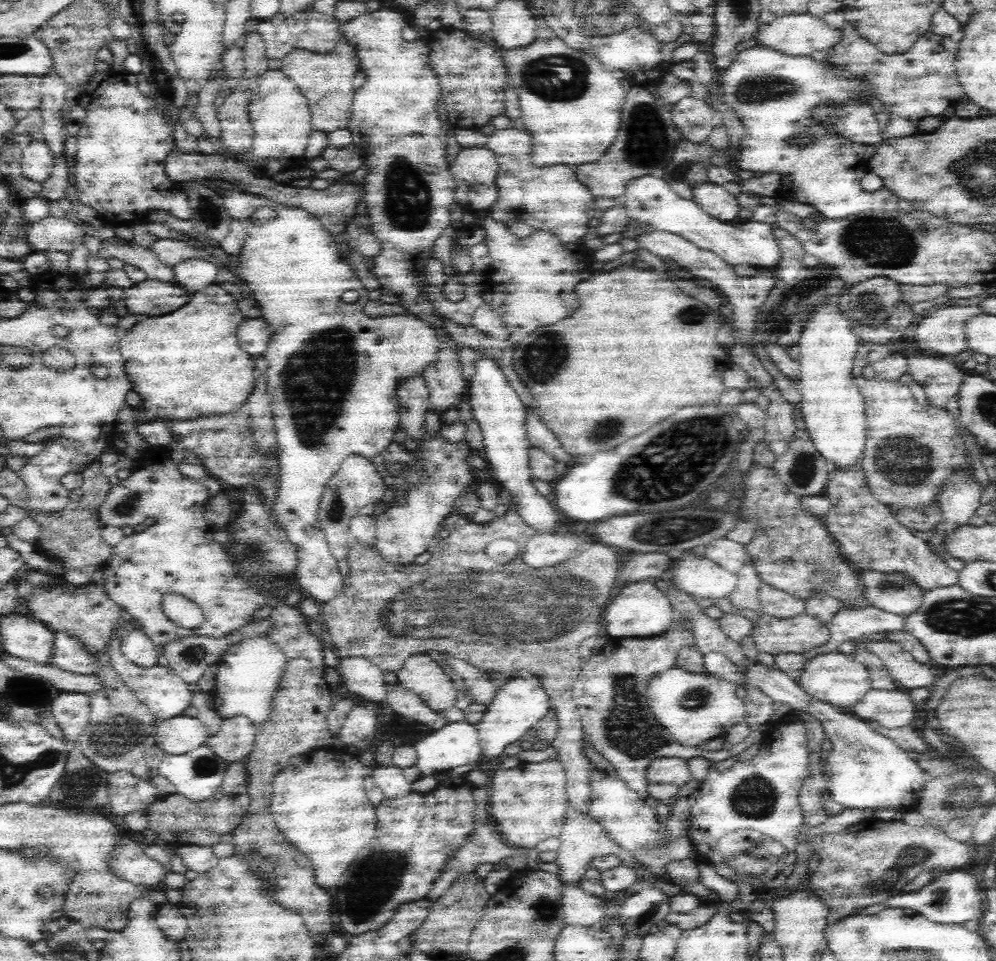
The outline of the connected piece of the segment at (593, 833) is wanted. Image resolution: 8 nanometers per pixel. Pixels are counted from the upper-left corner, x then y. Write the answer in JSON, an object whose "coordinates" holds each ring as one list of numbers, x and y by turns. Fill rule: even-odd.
{"coordinates":[[568,806,566,818,564,818,564,826,558,837,560,839,560,846,557,850,555,863,558,865,558,869,560,869,560,874,557,876,562,882,562,888,579,887,587,869,590,869,593,864,592,860,604,855,616,855,622,860,622,866,634,869,636,874,638,874,638,880,642,881,642,886,659,888,660,882,656,880,656,877,645,869,643,864,638,863,635,857,632,857,623,848,614,844,610,837,607,836,606,831,597,823,597,820,591,817,591,813,582,814,575,810,575,808]]}

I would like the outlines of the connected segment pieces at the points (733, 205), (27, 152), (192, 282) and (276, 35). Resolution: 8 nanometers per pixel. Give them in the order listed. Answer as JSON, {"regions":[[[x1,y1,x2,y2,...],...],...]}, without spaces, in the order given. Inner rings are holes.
{"regions":[[[710,181,697,184,692,199,712,218,730,224,741,222,740,217,738,217,741,206,736,197,726,192,724,186,719,186]],[[35,137,23,150,20,164,24,176,37,184,42,184,54,172,52,153,40,137]],[[203,257,188,259,176,264,176,280,173,282,178,282,188,292,200,292,206,286,215,284,217,272,218,267]],[[313,8,288,16,278,13,272,18,261,20,257,24,257,29,265,43,265,54,269,60,284,59,284,56,297,49,314,53,332,52,340,38,338,21,334,14,325,15]]]}

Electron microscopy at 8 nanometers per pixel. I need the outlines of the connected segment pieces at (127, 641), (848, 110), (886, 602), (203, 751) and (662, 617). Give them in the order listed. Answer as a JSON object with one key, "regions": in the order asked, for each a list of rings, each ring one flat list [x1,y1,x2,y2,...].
{"regions":[[[139,628,121,637,121,653,126,660,141,668,158,665,158,654,150,637]],[[848,102,840,106,822,104,816,106,812,113,824,128,834,129,852,142,868,144,875,149,884,142,876,114,869,104,859,102]],[[876,569,859,573,860,585,870,606,905,617,920,608,924,590,915,585,908,575]],[[204,744,183,755,166,755,157,769,160,776,174,784,176,793,202,803,220,788,228,766,228,761]],[[653,580,626,585,613,595,603,615,607,622,607,634,616,636,616,638,659,635,671,625,675,617,670,601,665,593,656,587]]]}

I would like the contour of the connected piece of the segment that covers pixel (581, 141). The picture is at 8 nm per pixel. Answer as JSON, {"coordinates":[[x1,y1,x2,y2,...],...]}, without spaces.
{"coordinates":[[541,21,537,26,536,38,532,44,516,51,501,51,501,56,507,68,509,81,518,94,523,126,532,136,530,160,533,165,538,168,552,166,552,164,580,166,580,164,596,162,608,152,608,148,616,142,619,133,626,94,620,79,612,75,611,69,604,67,588,54,568,47,551,28]]}

